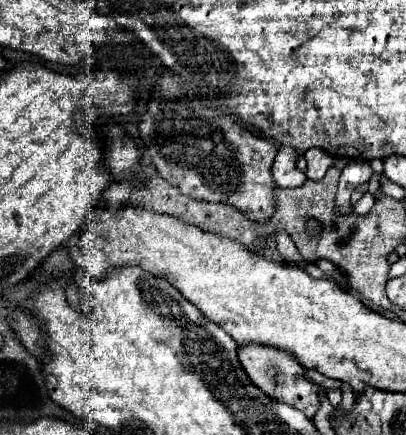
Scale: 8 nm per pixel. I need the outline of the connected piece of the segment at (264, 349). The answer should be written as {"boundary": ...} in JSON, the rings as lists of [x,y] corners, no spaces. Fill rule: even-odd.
{"boundary":[[[250,343],[250,345],[238,345],[238,361],[240,361],[242,369],[246,371],[248,379],[252,379],[252,383],[256,387],[260,387],[262,393],[266,393],[274,401],[286,403],[290,407],[298,407],[308,419],[314,419],[314,415],[320,407],[318,385],[314,385],[306,377],[306,369],[298,363],[298,359],[292,353],[272,347],[272,345]]]}

